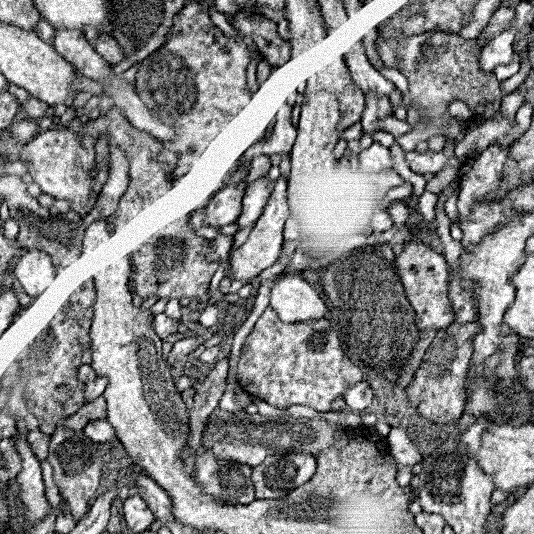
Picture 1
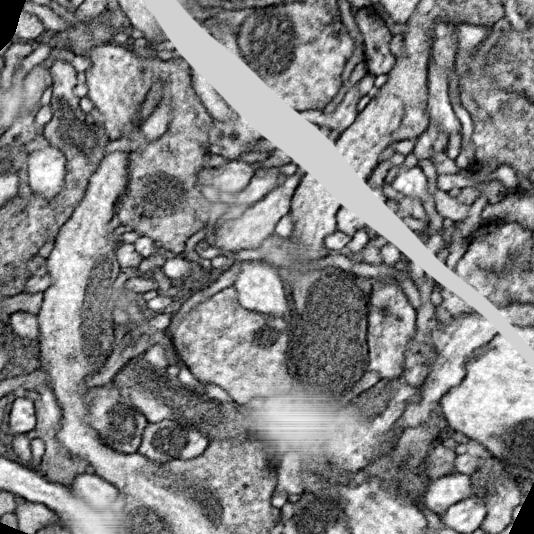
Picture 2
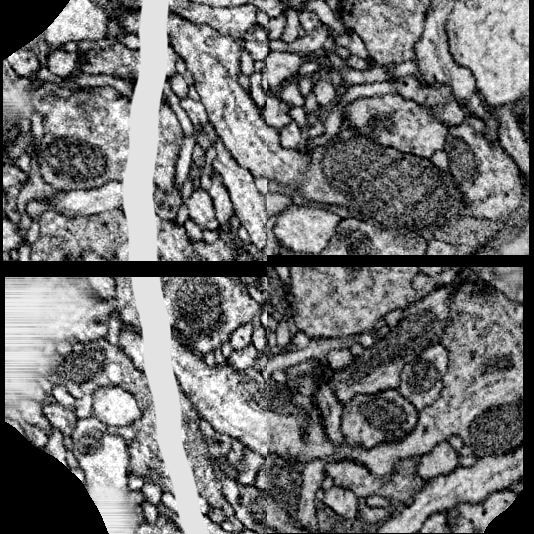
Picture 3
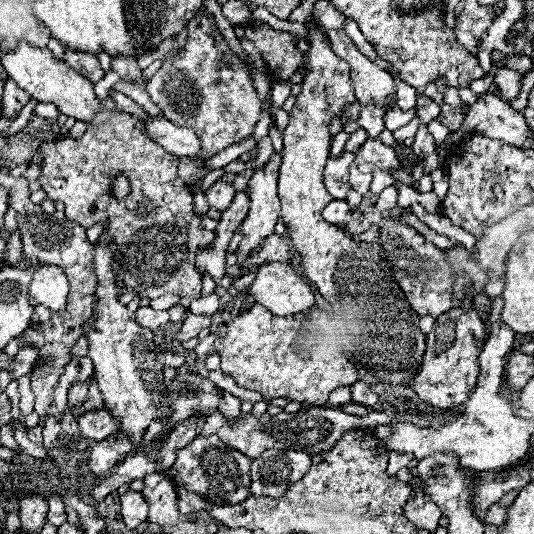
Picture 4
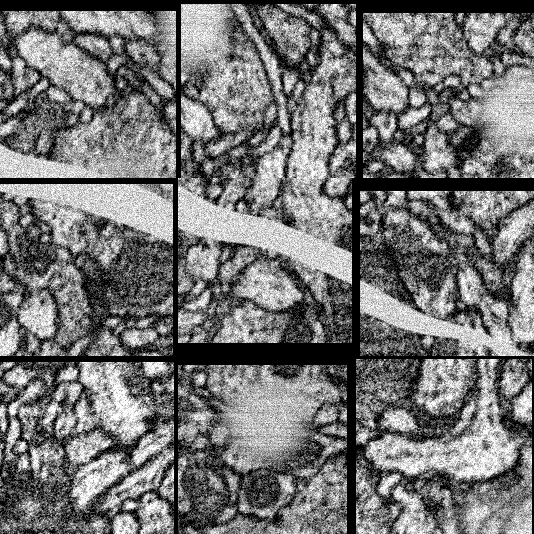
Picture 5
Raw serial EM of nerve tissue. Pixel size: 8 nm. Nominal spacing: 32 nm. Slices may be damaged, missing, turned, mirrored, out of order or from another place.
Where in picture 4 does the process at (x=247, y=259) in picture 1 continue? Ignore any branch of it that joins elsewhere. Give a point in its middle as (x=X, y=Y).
(x=261, y=222)

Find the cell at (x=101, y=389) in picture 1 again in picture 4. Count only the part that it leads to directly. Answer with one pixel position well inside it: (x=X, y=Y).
(x=77, y=397)

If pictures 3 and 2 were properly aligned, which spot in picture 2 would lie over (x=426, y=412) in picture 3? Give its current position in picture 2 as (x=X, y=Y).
(x=138, y=459)

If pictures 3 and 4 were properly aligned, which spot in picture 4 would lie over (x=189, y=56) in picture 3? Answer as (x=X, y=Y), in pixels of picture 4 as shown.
(x=309, y=74)

